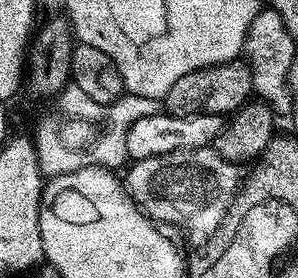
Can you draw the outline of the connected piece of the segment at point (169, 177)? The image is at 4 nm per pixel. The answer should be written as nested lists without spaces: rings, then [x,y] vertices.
[[[213,146],[197,147],[196,149],[180,149],[179,151],[173,151],[172,153],[164,153],[163,155],[153,155],[147,159],[140,159],[131,162],[129,166],[125,168],[126,179],[124,175],[124,191],[131,200],[143,211],[147,220],[153,221],[155,224],[161,225],[163,223],[166,227],[175,227],[176,230],[182,231],[182,235],[191,243],[194,247],[202,247],[218,230],[222,227],[222,222],[226,219],[226,214],[230,211],[230,206],[234,207],[240,188],[243,186],[242,175],[240,172],[239,164],[230,163],[224,157],[220,157],[220,153],[216,153]]]

